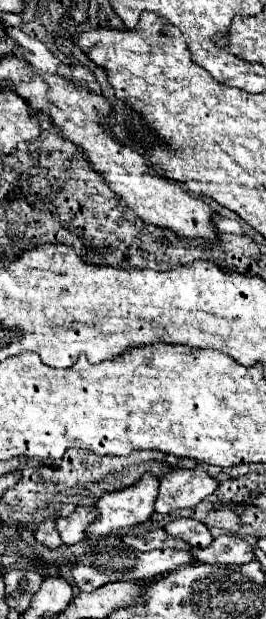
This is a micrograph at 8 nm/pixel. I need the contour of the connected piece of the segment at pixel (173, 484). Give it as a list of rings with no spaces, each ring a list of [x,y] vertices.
[[[176,469],[160,479],[160,493],[154,503],[156,513],[166,515],[176,509],[196,507],[214,493],[216,481],[202,469]]]

